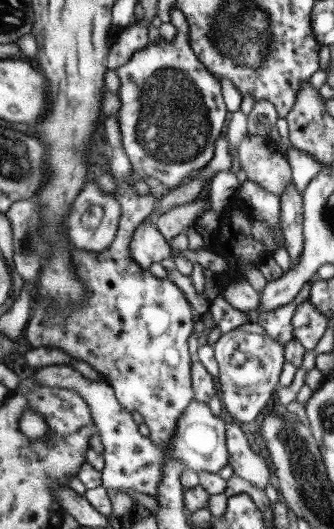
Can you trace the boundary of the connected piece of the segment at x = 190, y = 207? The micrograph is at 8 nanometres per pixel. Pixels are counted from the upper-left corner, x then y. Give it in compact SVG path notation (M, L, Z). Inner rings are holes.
M195 199L172 207L156 217L154 222L169 244L173 237L184 232L188 226L193 226L198 216L207 210L208 206L209 201Z

